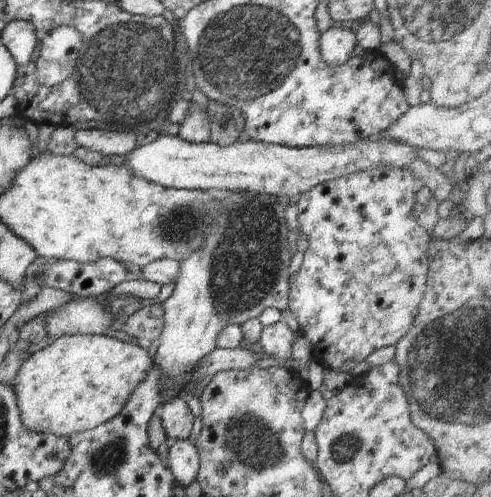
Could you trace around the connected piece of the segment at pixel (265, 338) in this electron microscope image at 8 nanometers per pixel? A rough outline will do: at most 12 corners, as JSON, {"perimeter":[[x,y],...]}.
{"perimeter":[[281,320],[264,326],[257,343],[277,363],[292,358],[297,336]]}

